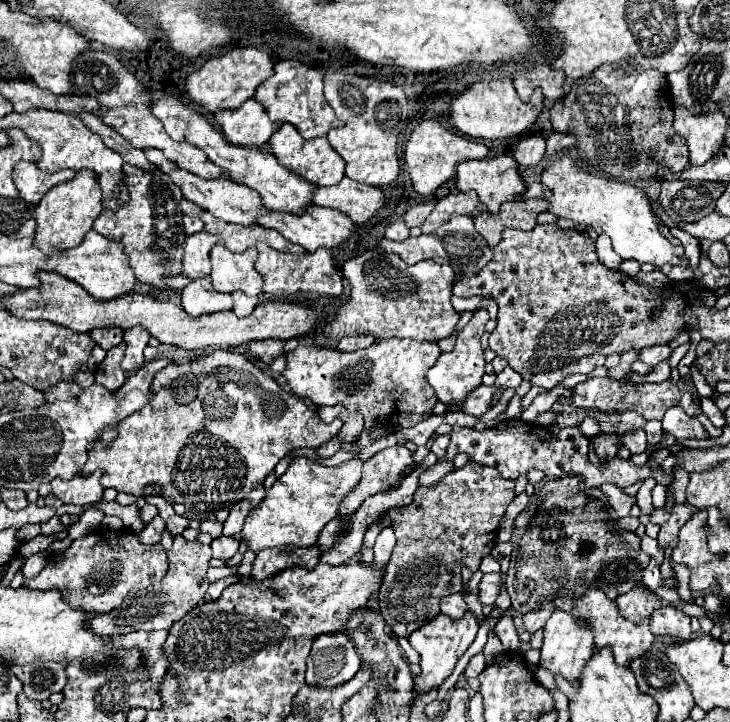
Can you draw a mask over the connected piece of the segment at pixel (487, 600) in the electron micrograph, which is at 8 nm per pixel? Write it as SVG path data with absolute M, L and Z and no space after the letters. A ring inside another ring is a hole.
M486 574L480 582L480 602L484 606L494 606L496 598L500 596L500 588L502 588L500 574Z

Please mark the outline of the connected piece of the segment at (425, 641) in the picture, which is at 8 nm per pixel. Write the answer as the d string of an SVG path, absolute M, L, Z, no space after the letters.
M466 612L464 618L460 620L452 620L446 614L438 614L434 620L420 626L416 632L408 636L410 646L420 654L420 668L422 668L422 674L414 678L414 694L440 686L452 674L458 658L474 642L478 628L480 628L480 622L478 622L478 616L474 616L474 612Z

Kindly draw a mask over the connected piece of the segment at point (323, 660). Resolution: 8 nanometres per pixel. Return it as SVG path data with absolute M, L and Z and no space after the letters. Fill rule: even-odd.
M344 632L320 634L306 660L306 684L336 688L348 682L360 666L362 660L350 636Z

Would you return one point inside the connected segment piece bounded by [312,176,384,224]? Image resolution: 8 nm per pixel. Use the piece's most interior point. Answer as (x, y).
(359, 201)

